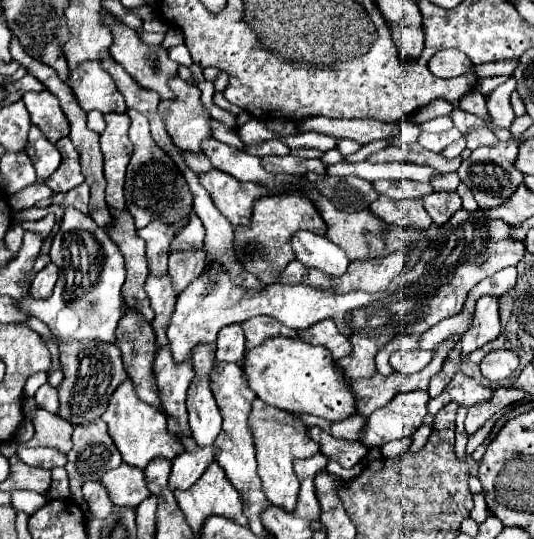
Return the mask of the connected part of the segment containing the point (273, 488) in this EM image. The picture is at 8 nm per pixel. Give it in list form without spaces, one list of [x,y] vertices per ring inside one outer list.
[[[261,399],[253,401],[253,409],[249,415],[249,429],[251,429],[255,451],[257,451],[257,473],[263,481],[261,489],[263,489],[265,497],[273,505],[293,511],[295,503],[297,503],[297,493],[299,493],[299,479],[295,477],[293,461],[307,459],[307,457],[319,453],[319,445],[307,435],[307,427],[297,415],[275,409],[275,407],[263,403]]]

